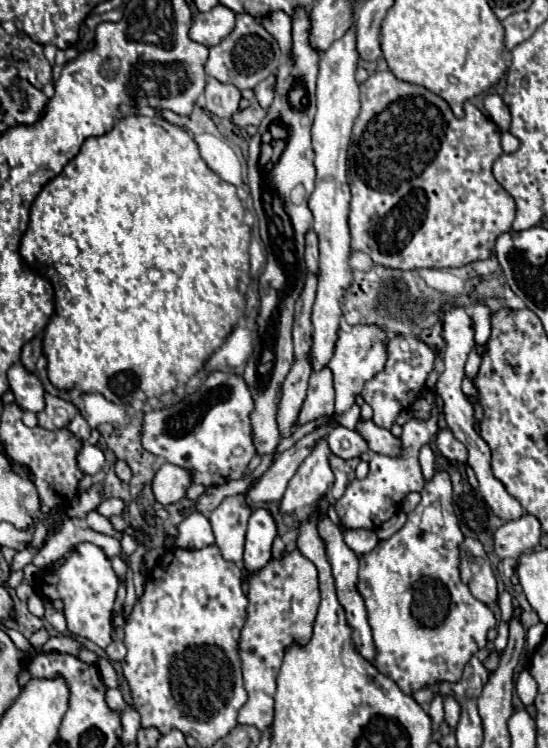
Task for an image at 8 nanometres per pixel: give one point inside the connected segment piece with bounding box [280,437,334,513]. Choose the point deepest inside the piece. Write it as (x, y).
(313, 480)

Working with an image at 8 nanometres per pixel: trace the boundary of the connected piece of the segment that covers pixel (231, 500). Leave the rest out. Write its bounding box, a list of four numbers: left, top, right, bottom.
[210,495,252,563]

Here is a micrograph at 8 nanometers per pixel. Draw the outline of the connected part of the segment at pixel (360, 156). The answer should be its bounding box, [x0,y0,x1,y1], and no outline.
[348,71,516,271]

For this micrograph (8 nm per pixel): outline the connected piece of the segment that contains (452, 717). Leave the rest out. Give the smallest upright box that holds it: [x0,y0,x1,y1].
[443,695,461,732]

